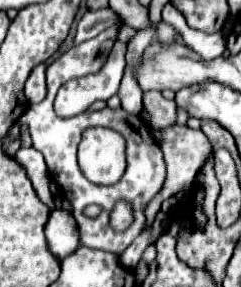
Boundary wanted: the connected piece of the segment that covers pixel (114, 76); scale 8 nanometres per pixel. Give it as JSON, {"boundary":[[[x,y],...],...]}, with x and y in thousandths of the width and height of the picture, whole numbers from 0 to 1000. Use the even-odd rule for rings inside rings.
{"boundary":[[[485,143],[436,226],[402,254],[278,282],[228,338],[228,394],[245,408],[295,408],[336,387],[361,387],[361,373],[411,345],[444,352],[452,338],[469,338],[494,317],[494,289],[510,268],[519,178],[527,157]]]}

